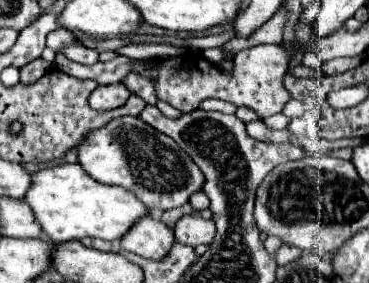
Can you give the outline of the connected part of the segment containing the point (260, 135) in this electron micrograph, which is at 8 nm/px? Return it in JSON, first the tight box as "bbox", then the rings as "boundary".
{"bbox":[247,120,291,142],"boundary":[[[253,120],[247,124],[247,134],[255,140],[261,142],[289,142],[291,140],[291,132],[285,130],[271,130],[263,124],[263,120]]]}

